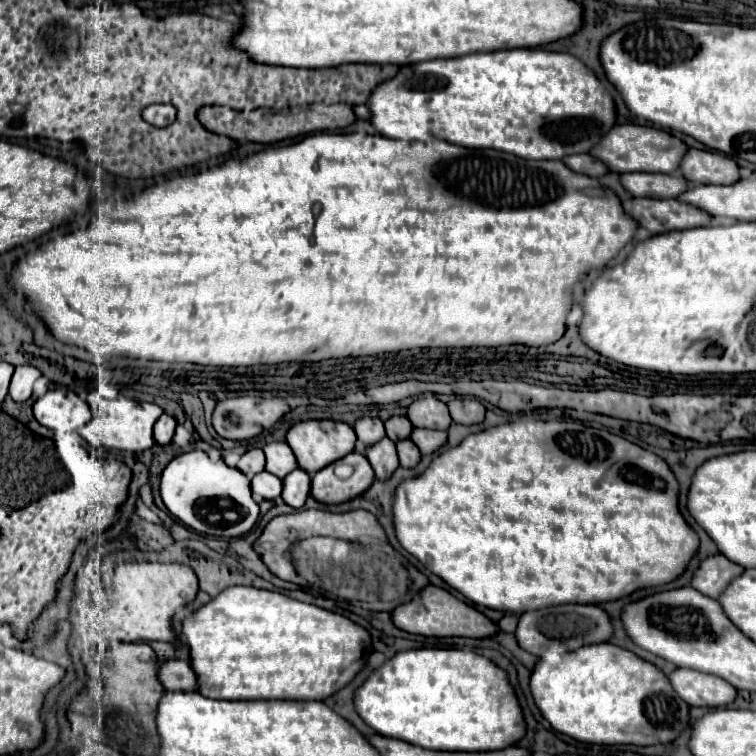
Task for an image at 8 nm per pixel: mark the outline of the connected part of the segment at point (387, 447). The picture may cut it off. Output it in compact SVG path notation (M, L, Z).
M388 437L380 439L374 445L368 445L364 455L368 457L378 479L388 479L394 473L394 469L398 467L398 455L396 455L394 441L390 441Z

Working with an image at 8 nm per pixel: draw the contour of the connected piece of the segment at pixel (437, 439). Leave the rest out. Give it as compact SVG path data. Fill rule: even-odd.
M414 427L410 439L416 443L416 447L422 453L434 453L436 449L440 449L446 441L446 431L438 431L438 429L422 429L422 427Z

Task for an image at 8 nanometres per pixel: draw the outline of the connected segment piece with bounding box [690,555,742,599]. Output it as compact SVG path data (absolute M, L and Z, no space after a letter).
M710 555L704 561L700 561L690 585L696 591L716 599L716 595L720 595L720 591L728 585L728 579L734 579L740 571L742 567L732 563L724 555Z

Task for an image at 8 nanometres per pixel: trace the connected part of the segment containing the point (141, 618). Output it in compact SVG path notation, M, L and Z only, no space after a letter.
M102 551L96 559L84 563L74 579L74 597L70 601L68 621L74 635L82 643L96 643L98 639L108 641L174 641L170 631L170 617L176 607L186 605L196 597L198 579L188 565L182 563L142 563L142 561L122 561L114 563Z

